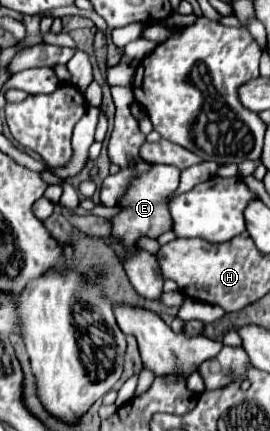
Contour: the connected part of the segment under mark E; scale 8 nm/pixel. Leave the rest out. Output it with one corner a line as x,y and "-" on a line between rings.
153,165
151,169
135,175
125,191
125,195
119,199
119,213
109,217
111,223
111,231
109,237
113,241
119,241
127,253
137,253
139,247
139,239
141,237
149,237
149,239
157,239
159,235
163,235
165,231
171,229
173,219
169,213
169,201
173,199
177,187
179,187
179,175
181,171
173,165

